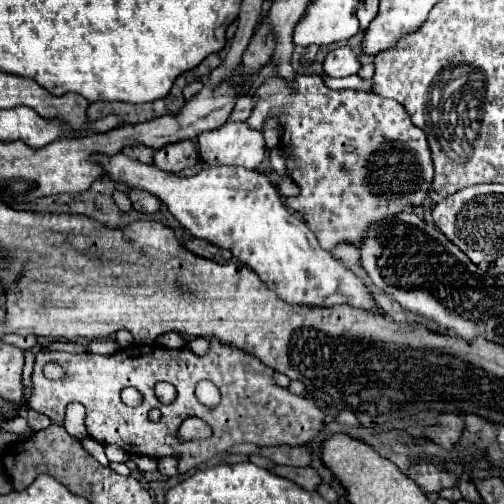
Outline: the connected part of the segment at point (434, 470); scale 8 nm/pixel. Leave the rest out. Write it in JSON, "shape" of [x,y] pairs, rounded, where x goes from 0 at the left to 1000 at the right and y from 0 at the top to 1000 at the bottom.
{"shape":[[[855,919],[819,923],[812,931],[812,946],[819,954],[827,954],[827,962],[835,962],[843,978],[867,978],[867,974],[875,974],[883,966],[903,966],[907,962],[907,946],[903,942],[875,935],[871,927],[863,927]]]}

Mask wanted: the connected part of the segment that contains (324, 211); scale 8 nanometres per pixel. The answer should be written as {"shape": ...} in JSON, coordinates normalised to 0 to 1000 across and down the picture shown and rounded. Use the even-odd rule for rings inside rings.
{"shape":[[[589,141],[581,165],[562,153],[534,153],[506,181],[502,204],[506,212],[486,244],[520,262],[526,240],[546,232],[562,248],[558,284],[581,288],[569,312],[569,347],[597,379],[589,391],[569,391],[565,403],[573,415],[601,427],[601,438],[649,498],[673,482],[712,486],[728,470],[736,446],[752,446],[796,419],[831,411],[843,387],[859,379],[859,315],[847,272],[815,244],[812,224],[788,200],[704,177],[665,181],[645,169],[637,149]]]}

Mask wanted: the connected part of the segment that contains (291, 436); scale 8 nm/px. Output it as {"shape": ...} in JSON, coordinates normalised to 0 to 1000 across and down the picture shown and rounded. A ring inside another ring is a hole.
{"shape":[[[419,673],[419,692],[411,704],[391,708],[371,688],[331,692],[319,685],[256,685],[236,692],[224,704],[145,704],[129,696],[77,696],[69,712],[69,732],[62,744],[65,772],[54,792],[54,804],[77,819],[89,819],[105,839],[125,843],[129,812],[137,800],[157,796],[173,812],[173,859],[200,883],[228,879],[256,903],[292,903],[304,911],[351,903],[367,911],[367,923],[355,923],[355,938],[415,915],[419,907],[454,895],[474,879],[506,879],[514,887],[534,883],[601,883],[617,875],[641,847],[641,819],[609,792],[581,784],[573,772],[546,764],[538,732],[526,728],[506,708],[478,700],[454,685],[438,685],[431,673]],[[93,716],[117,716],[129,728],[129,748],[101,756],[85,744],[85,724]],[[399,752],[419,752],[438,776],[438,800],[423,812],[399,804],[387,788],[387,764]],[[312,756],[331,756],[347,764],[351,792],[335,804],[323,804],[308,780],[304,764]],[[244,768],[268,768],[284,784],[276,808],[252,808],[236,780]],[[486,788],[486,859],[482,835],[474,831],[478,804]],[[300,808],[319,815],[319,835],[300,839],[292,819]],[[371,827],[395,827],[419,843],[423,863],[415,871],[379,871],[359,875],[351,867],[355,843]]]}

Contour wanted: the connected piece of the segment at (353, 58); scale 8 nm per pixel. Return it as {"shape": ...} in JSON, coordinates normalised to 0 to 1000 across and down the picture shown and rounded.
{"shape":[[[673,89],[645,113],[641,137],[645,137],[645,149],[685,153],[685,149],[708,145],[716,137],[716,125],[712,125],[712,113],[688,89]]]}

